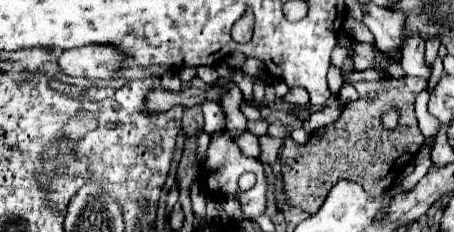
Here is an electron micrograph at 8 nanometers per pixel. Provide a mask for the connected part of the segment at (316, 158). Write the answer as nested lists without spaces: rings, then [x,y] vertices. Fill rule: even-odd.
[[[405,77],[405,79],[387,79],[379,83],[371,81],[353,81],[351,83],[357,93],[375,91],[379,97],[373,103],[365,103],[359,99],[357,103],[345,105],[337,123],[317,129],[305,147],[293,143],[291,137],[285,139],[285,147],[281,151],[283,165],[283,189],[285,203],[299,205],[309,215],[315,215],[323,205],[331,187],[345,179],[363,185],[369,197],[379,197],[393,187],[395,179],[403,173],[409,161],[417,155],[421,145],[425,143],[423,133],[419,131],[415,117],[415,95],[427,89],[427,81],[421,77]],[[389,109],[397,109],[399,123],[397,127],[385,129],[381,123],[381,115]]]

